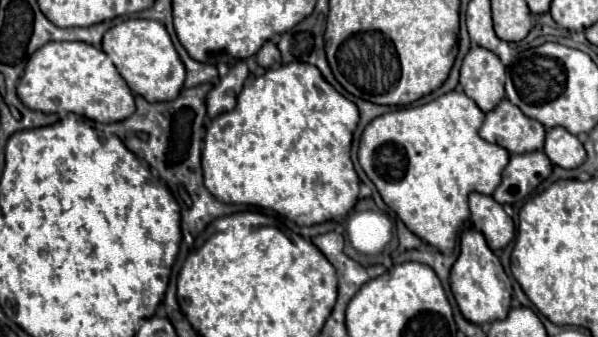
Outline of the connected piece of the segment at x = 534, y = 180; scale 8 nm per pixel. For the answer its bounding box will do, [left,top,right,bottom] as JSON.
[493,151,551,205]

